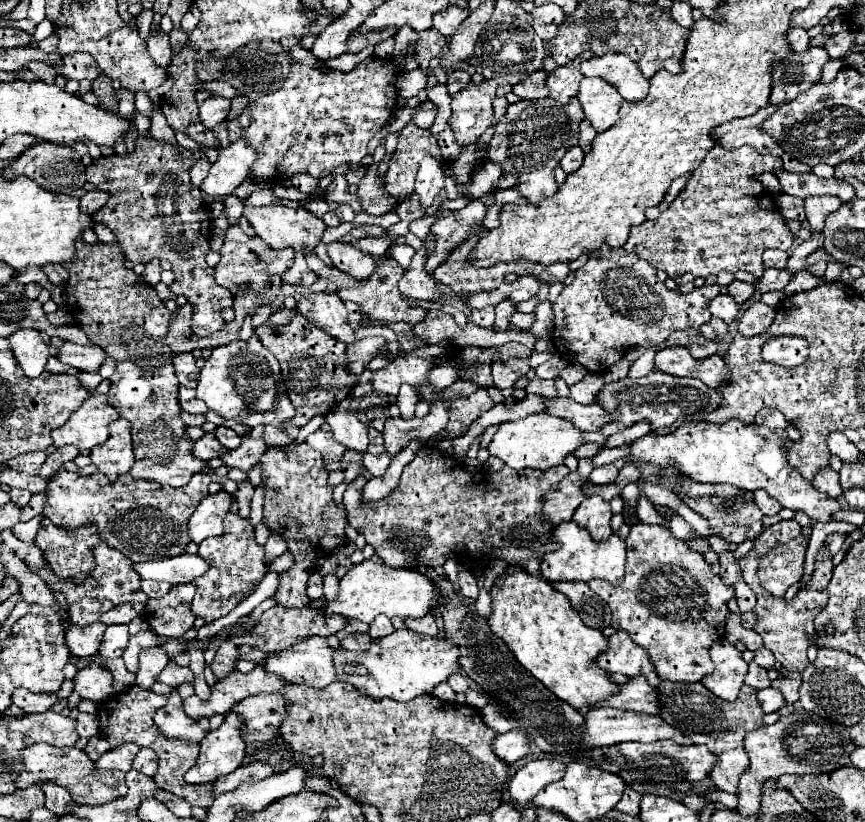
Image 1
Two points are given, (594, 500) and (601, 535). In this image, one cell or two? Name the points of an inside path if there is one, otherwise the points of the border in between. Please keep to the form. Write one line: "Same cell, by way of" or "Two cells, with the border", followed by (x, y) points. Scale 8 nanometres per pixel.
Same cell, by way of (595, 533)

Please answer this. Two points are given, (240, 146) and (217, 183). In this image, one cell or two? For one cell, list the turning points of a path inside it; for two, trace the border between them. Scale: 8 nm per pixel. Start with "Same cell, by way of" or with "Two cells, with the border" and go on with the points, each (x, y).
Same cell, by way of (238, 169)

